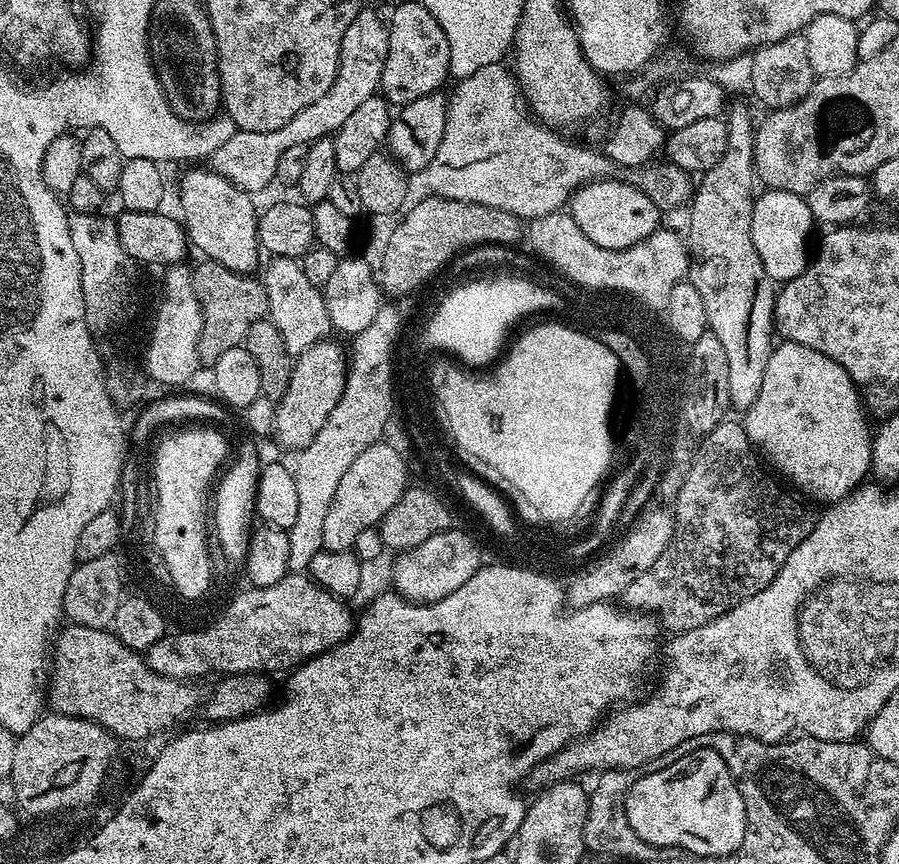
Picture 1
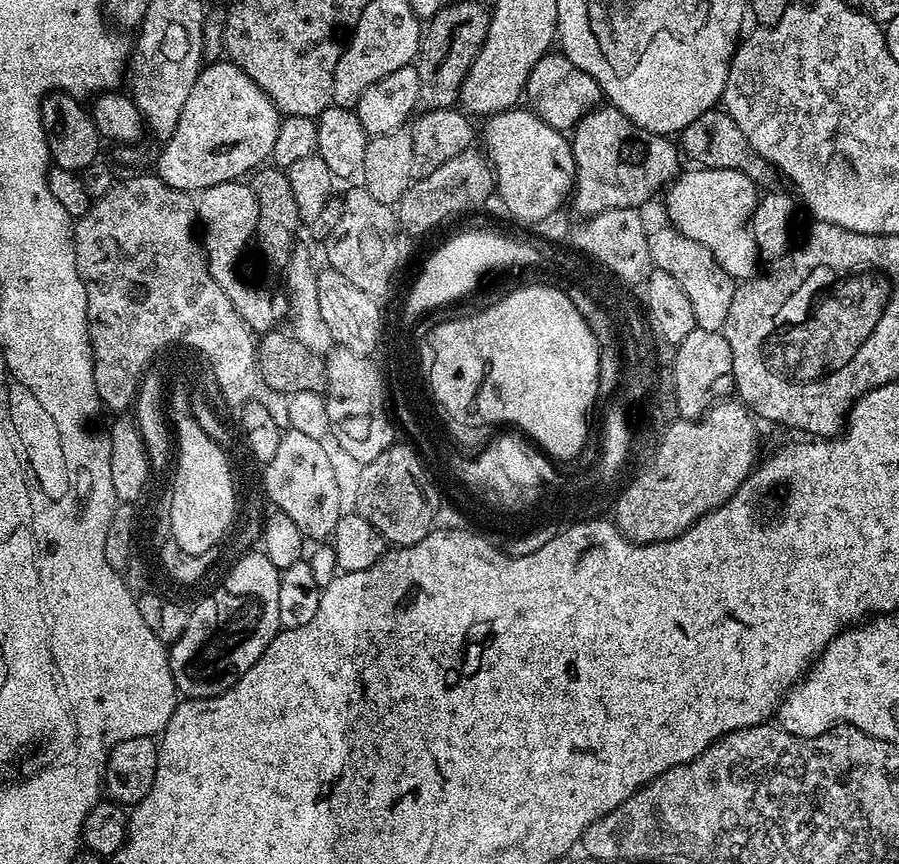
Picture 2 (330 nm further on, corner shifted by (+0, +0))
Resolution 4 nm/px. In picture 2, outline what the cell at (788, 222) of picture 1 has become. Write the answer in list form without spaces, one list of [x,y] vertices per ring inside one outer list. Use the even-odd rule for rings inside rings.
[[[693,167],[693,172],[685,171],[677,175],[668,185],[667,196],[674,196],[674,212],[682,212],[682,224],[674,226],[686,238],[694,238],[737,282],[752,279],[761,267],[760,252],[752,237],[750,221],[756,209],[758,186],[746,174],[725,168]],[[685,175],[685,176],[684,176]]]

